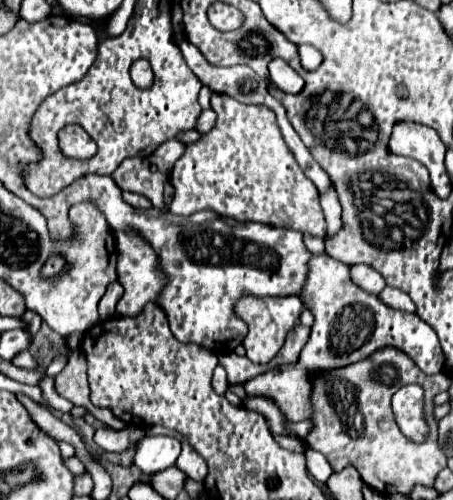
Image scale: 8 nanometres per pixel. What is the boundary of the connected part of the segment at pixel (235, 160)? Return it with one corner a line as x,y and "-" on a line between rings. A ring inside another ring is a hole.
213,93
211,109
217,113
215,127
209,133
201,135
199,141
185,145
185,153
177,159
169,175
169,183
175,189
169,211
205,211
207,205
209,211
237,221
257,221
273,227
295,229
303,235
324,238
327,225
319,205
317,187
305,177
293,153
287,149
273,111
269,111
265,105
243,105
237,99
221,93

